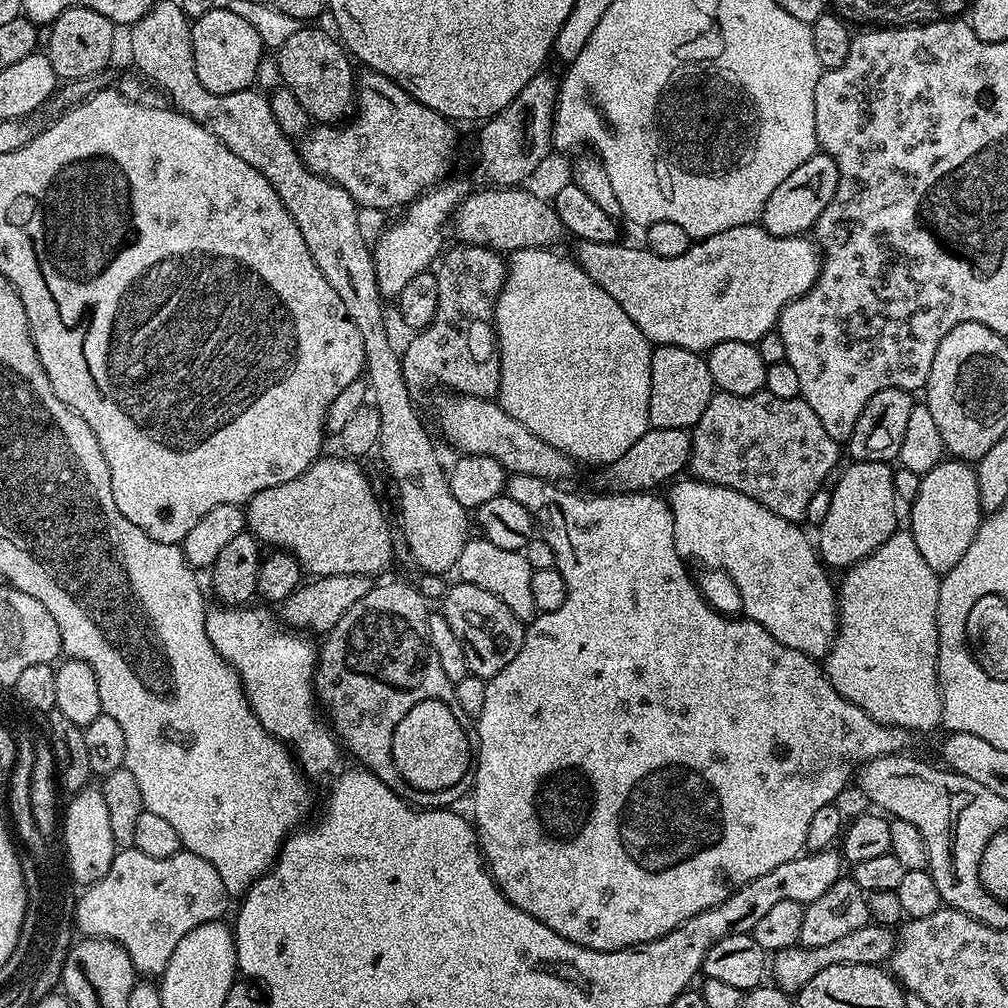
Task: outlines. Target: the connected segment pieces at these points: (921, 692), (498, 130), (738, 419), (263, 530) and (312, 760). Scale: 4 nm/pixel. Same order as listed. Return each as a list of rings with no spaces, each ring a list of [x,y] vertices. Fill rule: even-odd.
[[[897,530],[892,533],[878,550],[874,550],[866,558],[862,558],[858,563],[843,573],[844,581],[838,584],[838,627],[836,630],[836,641],[828,651],[826,657],[826,671],[828,681],[854,706],[866,710],[870,718],[874,718],[879,724],[887,724],[889,728],[903,728],[909,734],[915,732],[928,732],[931,728],[940,728],[944,707],[940,701],[940,679],[936,676],[936,663],[938,662],[938,626],[936,625],[936,615],[938,614],[938,594],[940,593],[941,577],[936,576],[934,569],[928,565],[928,560],[924,557],[925,549],[914,542],[911,531]]]
[[[542,71],[530,78],[530,82],[522,86],[522,94],[518,94],[510,106],[479,125],[476,156],[489,185],[523,185],[524,179],[547,158],[548,151],[553,151],[552,118],[556,114],[558,80],[548,75],[547,71]]]
[[[717,391],[710,398],[706,410],[702,410],[702,418],[698,418],[690,431],[692,449],[687,471],[695,479],[738,490],[754,498],[762,506],[774,510],[774,514],[797,522],[805,519],[810,498],[818,494],[818,490],[825,483],[824,479],[837,471],[836,463],[840,460],[840,452],[842,456],[841,445],[834,438],[830,438],[830,434],[826,434],[818,414],[810,410],[804,399],[774,398],[774,394],[766,391],[755,392],[749,396]]]
[[[339,455],[327,456],[315,460],[298,478],[254,494],[246,505],[247,531],[261,545],[290,553],[309,577],[338,574],[379,577],[379,572],[392,560],[392,532],[388,529],[384,508],[380,505],[367,474],[356,465],[359,463],[355,459],[341,458]]]
[[[216,606],[206,615],[206,634],[222,654],[222,658],[232,665],[240,676],[244,687],[246,698],[262,726],[272,736],[290,745],[291,751],[298,757],[298,763],[309,777],[315,778],[323,772],[332,772],[340,764],[340,752],[342,745],[334,735],[333,729],[322,719],[321,713],[315,712],[312,707],[317,707],[316,689],[314,681],[316,678],[316,665],[318,663],[318,648],[311,644],[307,635],[296,630],[289,630],[281,624],[271,607],[252,608],[253,606]]]

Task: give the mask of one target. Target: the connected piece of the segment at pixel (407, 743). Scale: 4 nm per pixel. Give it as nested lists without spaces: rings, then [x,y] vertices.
[[[418,702],[418,706],[398,722],[394,734],[394,766],[398,766],[402,778],[415,787],[426,786],[428,791],[441,793],[457,785],[475,783],[477,763],[477,749],[442,702]]]

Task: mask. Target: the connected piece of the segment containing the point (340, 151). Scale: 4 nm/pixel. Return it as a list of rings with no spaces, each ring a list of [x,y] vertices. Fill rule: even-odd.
[[[371,70],[361,73],[356,82],[354,97],[356,117],[354,112],[351,119],[339,126],[313,127],[299,141],[300,156],[314,174],[342,186],[342,190],[346,190],[346,194],[350,194],[350,198],[354,198],[360,208],[400,210],[429,188],[449,179],[448,171],[456,160],[457,125],[442,114],[430,110],[430,106],[422,106],[422,102],[406,94],[406,90],[398,86],[398,82]]]

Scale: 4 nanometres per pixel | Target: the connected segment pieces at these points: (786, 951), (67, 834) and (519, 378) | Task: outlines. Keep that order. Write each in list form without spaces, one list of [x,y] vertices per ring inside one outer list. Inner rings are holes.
[[[869,922],[858,930],[830,942],[830,946],[814,946],[813,948],[784,948],[775,953],[770,960],[770,976],[774,979],[775,987],[789,994],[798,994],[814,974],[826,970],[831,964],[875,964],[883,965],[891,957],[896,948],[898,936],[893,929],[883,928],[880,924]]]
[[[89,786],[75,793],[72,800],[62,812],[62,830],[64,826],[64,852],[68,855],[68,872],[77,885],[87,886],[98,882],[106,870],[110,870],[110,862],[114,862],[117,854],[114,834],[110,830],[110,814],[106,811],[106,798],[102,798],[100,788]]]
[[[527,248],[511,253],[508,276],[504,279],[504,289],[500,291],[500,296],[496,300],[494,317],[496,347],[500,350],[498,403],[506,410],[506,414],[510,414],[510,418],[518,418],[518,422],[522,422],[522,426],[526,426],[530,434],[538,434],[538,438],[554,446],[554,450],[562,450],[577,462],[585,460],[588,464],[596,464],[595,466],[613,464],[615,460],[622,458],[622,454],[626,454],[626,450],[630,450],[630,446],[634,446],[634,442],[638,442],[638,438],[642,438],[642,434],[646,434],[650,427],[648,411],[650,410],[650,362],[653,345],[642,334],[642,330],[638,330],[638,326],[630,322],[630,314],[626,314],[626,310],[622,310],[622,306],[614,302],[614,298],[610,298],[610,294],[606,294],[606,290],[602,290],[598,282],[589,278],[578,267],[575,259],[559,260],[556,254],[550,248]]]

